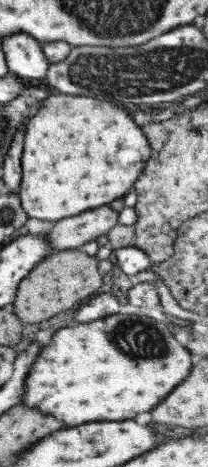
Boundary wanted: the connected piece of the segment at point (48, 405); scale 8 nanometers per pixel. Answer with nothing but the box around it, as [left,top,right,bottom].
[21,313,191,426]

